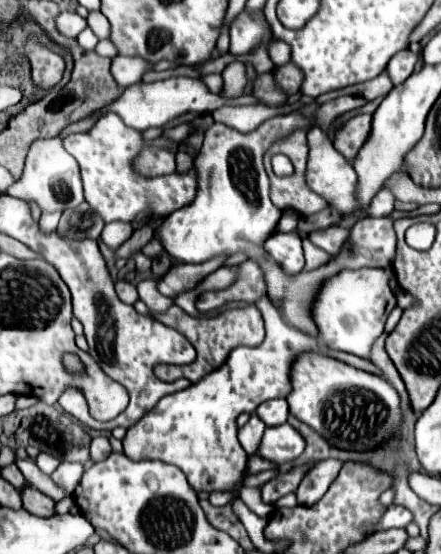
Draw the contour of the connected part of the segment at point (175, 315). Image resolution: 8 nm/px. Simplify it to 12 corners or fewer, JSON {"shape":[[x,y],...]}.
{"shape":[[172,305],[156,319],[198,353],[180,367],[156,365],[162,381],[196,383],[240,345],[264,341],[254,305],[196,319]]}

